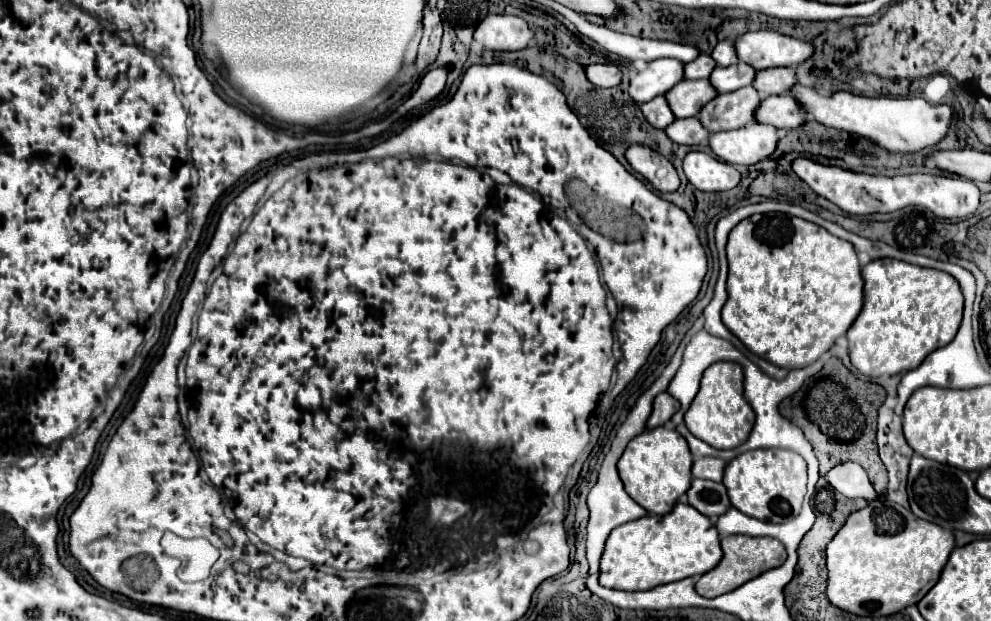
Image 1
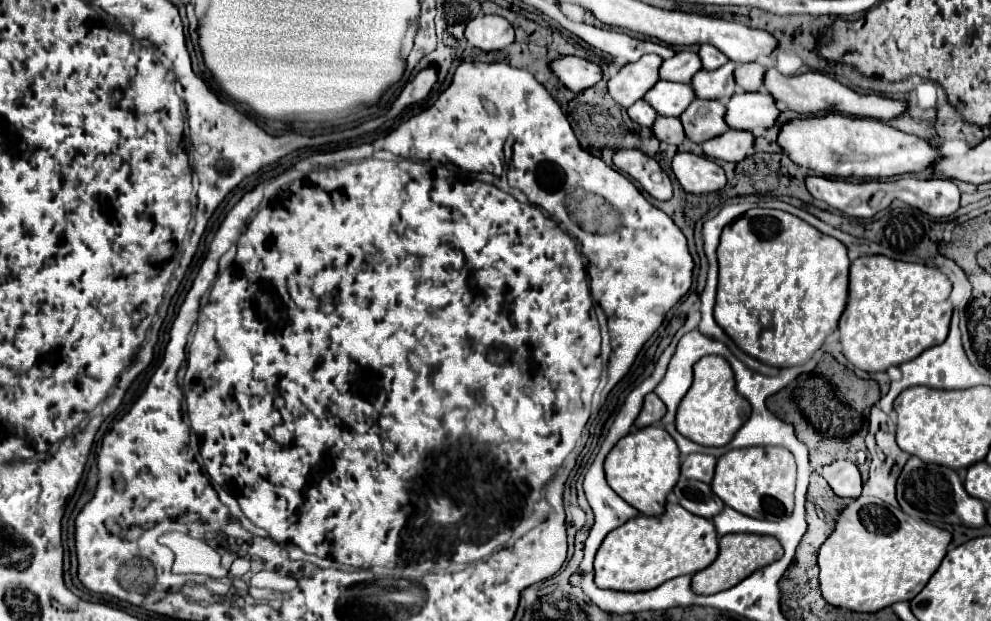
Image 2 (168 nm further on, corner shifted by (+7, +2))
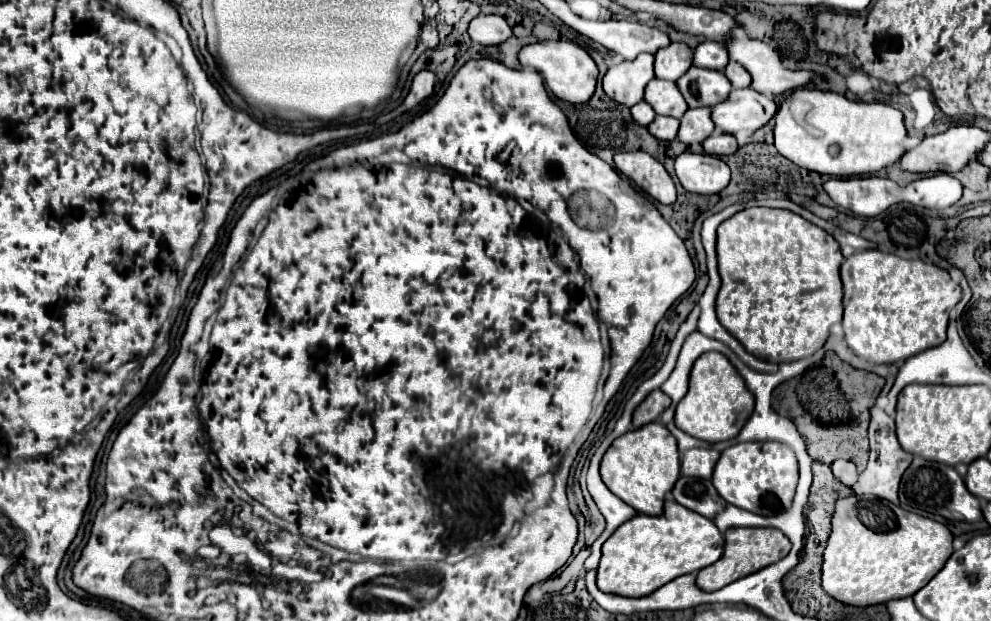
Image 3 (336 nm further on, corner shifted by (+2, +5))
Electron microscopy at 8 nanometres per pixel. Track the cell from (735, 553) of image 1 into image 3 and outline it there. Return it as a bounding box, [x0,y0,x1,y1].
[696,528,792,592]

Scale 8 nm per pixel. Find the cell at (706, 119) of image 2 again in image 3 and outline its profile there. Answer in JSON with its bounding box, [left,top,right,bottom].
[678,108,714,144]

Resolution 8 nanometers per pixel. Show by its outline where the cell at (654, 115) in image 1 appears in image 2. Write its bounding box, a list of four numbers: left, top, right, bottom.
[627,101,657,127]

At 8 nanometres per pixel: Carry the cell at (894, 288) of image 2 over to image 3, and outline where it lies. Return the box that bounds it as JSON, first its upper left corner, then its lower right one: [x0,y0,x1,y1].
[840,250,962,364]

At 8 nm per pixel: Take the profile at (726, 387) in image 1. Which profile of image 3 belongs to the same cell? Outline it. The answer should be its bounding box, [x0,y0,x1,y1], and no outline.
[676,352,754,442]

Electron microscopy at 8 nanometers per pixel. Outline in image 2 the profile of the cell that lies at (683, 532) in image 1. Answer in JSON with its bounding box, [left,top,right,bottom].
[595,503,719,591]

